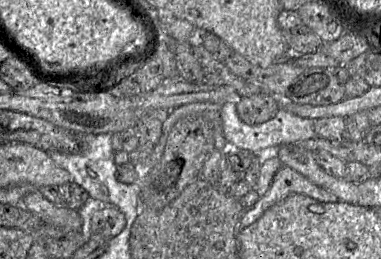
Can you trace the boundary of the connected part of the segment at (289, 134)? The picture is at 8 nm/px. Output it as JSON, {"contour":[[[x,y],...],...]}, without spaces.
{"contour":[[[228,100],[221,106],[221,118],[223,134],[229,148],[250,151],[255,154],[265,155],[273,152],[280,145],[317,137],[314,130],[314,121],[316,119],[300,117],[282,107],[273,119],[260,125],[249,125],[239,118],[236,100]]]}

